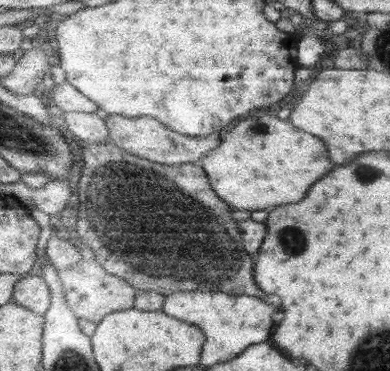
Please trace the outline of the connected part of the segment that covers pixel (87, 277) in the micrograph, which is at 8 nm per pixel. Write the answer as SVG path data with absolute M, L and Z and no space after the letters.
M83 259L80 263L71 265L68 269L60 269L59 276L69 306L73 308L73 312L79 318L88 319L98 324L108 313L135 307L138 289L120 276L112 275L109 271L106 271L105 267L96 260Z

